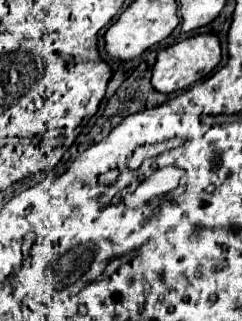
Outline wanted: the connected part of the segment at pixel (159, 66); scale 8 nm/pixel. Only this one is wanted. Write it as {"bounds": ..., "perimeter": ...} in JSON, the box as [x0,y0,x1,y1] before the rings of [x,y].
{"bounds":[152,33,222,93],"perimeter":[[[200,33],[190,39],[184,39],[172,47],[166,47],[158,53],[158,59],[152,67],[152,87],[158,93],[174,93],[190,87],[196,81],[202,81],[222,59],[220,41],[212,33]]]}

